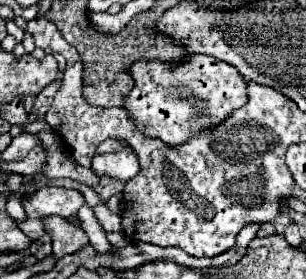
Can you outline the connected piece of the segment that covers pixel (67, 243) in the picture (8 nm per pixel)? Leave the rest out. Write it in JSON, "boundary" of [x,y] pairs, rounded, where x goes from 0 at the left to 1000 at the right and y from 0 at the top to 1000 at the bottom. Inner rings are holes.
{"boundary":[[[147,774],[141,810],[147,810],[147,832],[173,860],[173,918],[180,925],[206,925],[219,910],[258,903],[271,882],[291,875],[271,817],[219,796],[193,774]]]}

